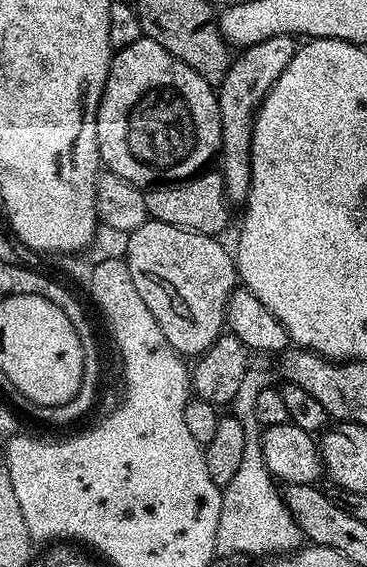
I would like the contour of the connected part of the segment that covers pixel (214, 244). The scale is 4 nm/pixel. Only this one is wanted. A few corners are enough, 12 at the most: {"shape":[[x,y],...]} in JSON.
{"shape":[[147,218],[125,258],[183,357],[223,334],[240,283],[221,238]]}

